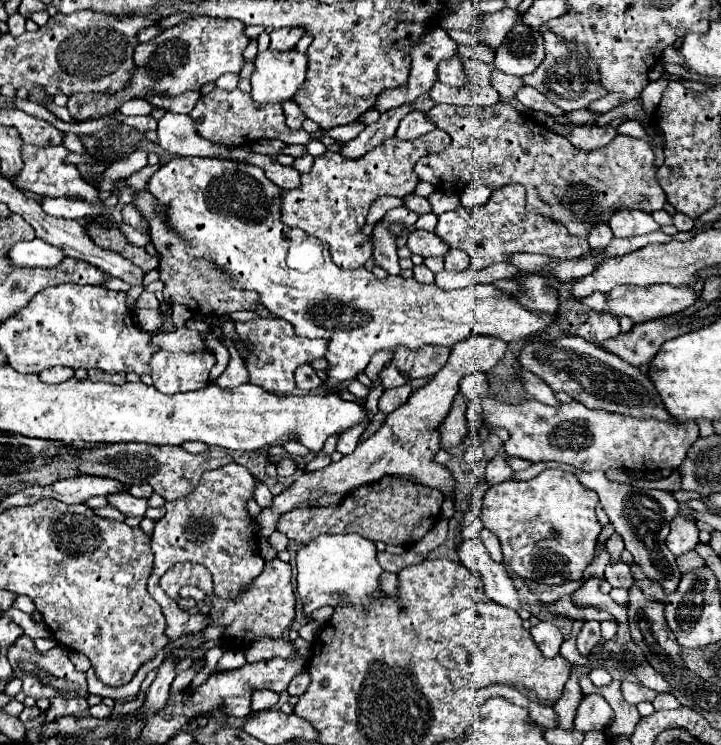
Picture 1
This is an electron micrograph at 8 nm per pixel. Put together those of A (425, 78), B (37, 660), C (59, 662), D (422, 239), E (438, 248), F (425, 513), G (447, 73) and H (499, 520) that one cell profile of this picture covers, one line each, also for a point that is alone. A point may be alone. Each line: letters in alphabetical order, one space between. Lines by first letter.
A
B C
D E
F
G
H

